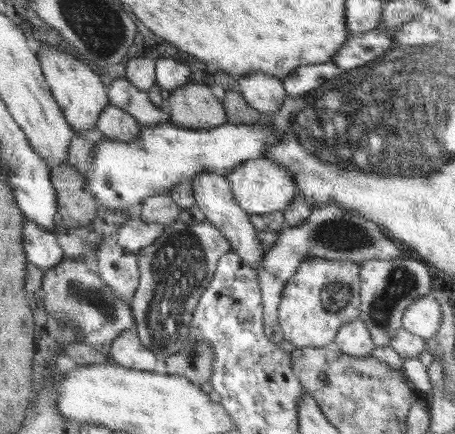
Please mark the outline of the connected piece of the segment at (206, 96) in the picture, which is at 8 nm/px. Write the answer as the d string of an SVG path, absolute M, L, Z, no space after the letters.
M192 80L181 88L169 91L165 108L175 125L210 130L227 123L226 108L220 100L219 91L203 82Z

